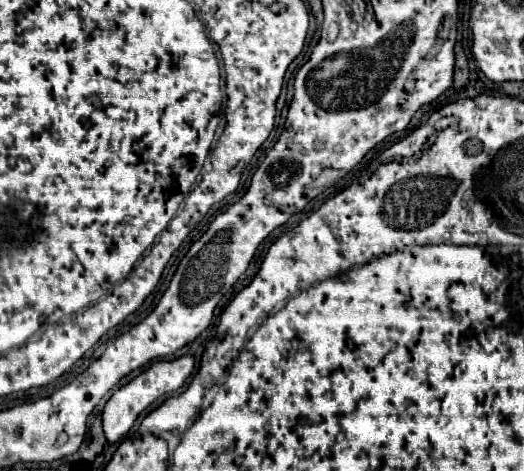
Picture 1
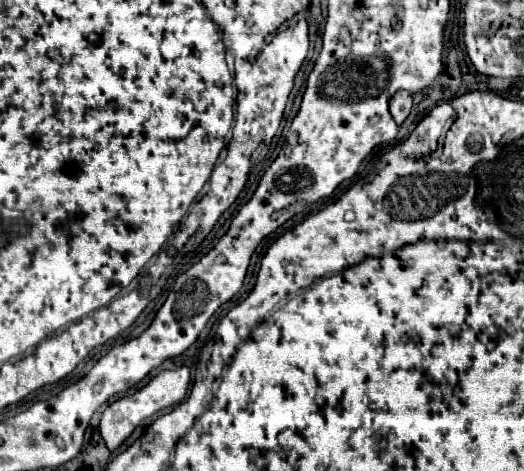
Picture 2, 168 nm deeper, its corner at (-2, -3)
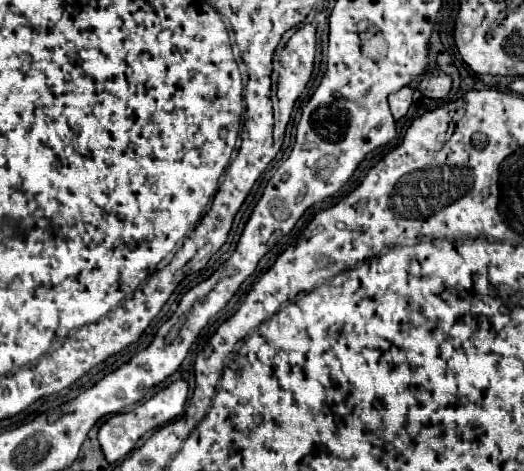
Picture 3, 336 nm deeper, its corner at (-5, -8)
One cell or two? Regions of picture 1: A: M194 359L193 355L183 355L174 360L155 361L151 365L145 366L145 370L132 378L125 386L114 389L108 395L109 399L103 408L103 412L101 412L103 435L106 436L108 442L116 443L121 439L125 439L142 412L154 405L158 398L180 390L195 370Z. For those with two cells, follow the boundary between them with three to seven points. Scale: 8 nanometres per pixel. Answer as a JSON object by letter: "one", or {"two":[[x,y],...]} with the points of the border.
{"A":"one"}

